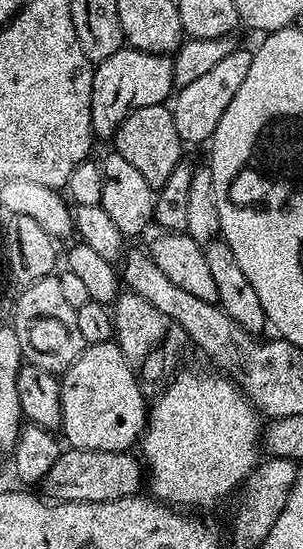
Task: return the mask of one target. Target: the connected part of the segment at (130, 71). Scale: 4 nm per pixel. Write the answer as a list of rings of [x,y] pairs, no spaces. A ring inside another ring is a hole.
[[[129,47],[116,51],[116,55],[111,55],[109,59],[97,62],[92,79],[91,134],[95,138],[113,138],[120,123],[124,123],[132,111],[169,102],[176,89],[173,66],[174,62],[167,54],[145,53]]]

